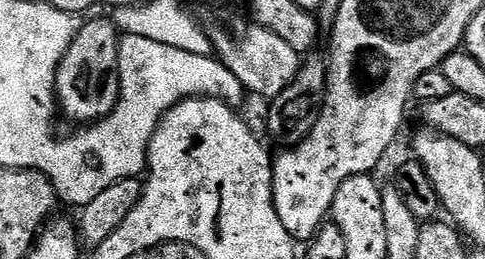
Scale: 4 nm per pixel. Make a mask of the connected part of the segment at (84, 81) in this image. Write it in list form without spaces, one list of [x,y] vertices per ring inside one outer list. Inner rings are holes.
[[[112,19],[88,20],[82,23],[69,49],[57,67],[55,100],[73,120],[96,122],[112,112],[121,96],[121,36]]]

